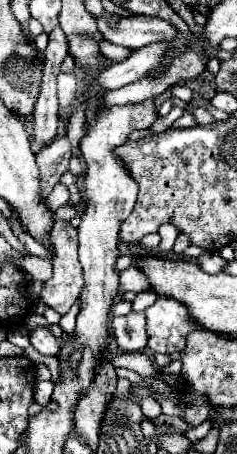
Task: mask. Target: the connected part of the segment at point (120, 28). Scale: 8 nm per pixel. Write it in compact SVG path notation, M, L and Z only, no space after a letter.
M96 16L96 24L100 34L112 42L112 44L120 44L126 48L140 48L140 46L148 46L152 42L164 42L164 40L172 40L176 36L176 28L160 18L148 18L148 16L128 16L128 18L120 18L120 22L116 26L110 26L108 20L104 20L102 16Z

